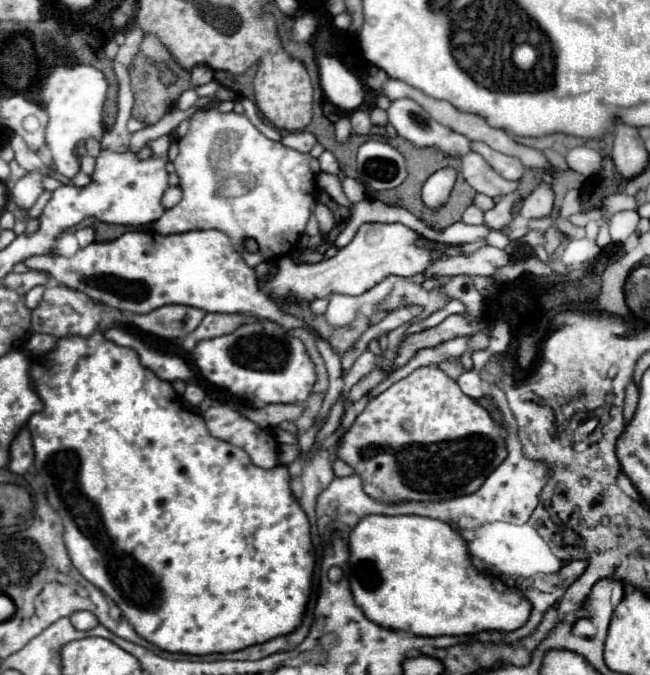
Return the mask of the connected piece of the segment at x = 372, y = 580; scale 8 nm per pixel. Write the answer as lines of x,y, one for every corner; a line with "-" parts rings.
368,515
368,517
364,517
350,533
350,587
354,589
352,593
354,593
358,607
364,611
364,615
368,619
372,619
374,623
378,623
382,627
408,631
408,633
414,633
420,637
440,637
440,635
460,637
460,635
476,635
480,631
510,633
510,631
516,631
518,627
522,627
526,623
526,619
530,617
530,601
526,599
526,595
522,591
518,591
516,587
506,587
498,577
480,573
470,561
470,553
466,551
466,539
456,529
452,529
448,523
430,519
430,517
418,517
418,515
396,515
396,517

